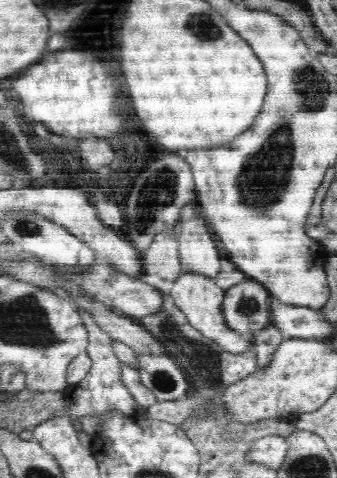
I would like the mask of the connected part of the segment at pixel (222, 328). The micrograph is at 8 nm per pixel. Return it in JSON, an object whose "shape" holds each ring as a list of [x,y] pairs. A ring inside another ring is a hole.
{"shape":[[[182,273],[177,281],[173,282],[170,290],[170,298],[175,301],[175,305],[185,314],[191,326],[201,331],[203,336],[215,341],[223,350],[231,354],[244,354],[247,350],[254,348],[252,338],[241,336],[237,329],[227,326],[226,319],[222,315],[222,305],[226,290],[216,284],[215,279],[195,275],[193,273]]]}

